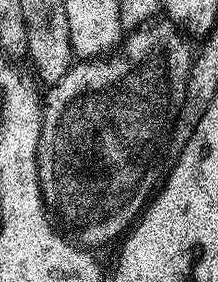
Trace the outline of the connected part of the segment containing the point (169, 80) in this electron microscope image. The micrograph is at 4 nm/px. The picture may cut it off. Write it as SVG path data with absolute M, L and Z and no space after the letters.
M156 19L141 28L131 30L121 40L118 51L99 59L77 60L68 73L62 75L62 79L58 79L58 83L47 86L42 97L44 122L40 128L40 142L38 143L38 156L36 157L38 179L40 180L40 190L44 196L44 203L49 214L54 218L55 224L75 244L89 251L96 251L99 245L108 245L115 237L117 239L123 238L133 222L143 214L162 177L162 169L160 173L160 156L163 155L164 148L166 150L169 148L172 127L176 124L176 117L188 100L186 87L188 86L188 76L192 73L192 62L194 60L194 45L192 49L191 43L193 44L171 21Z

